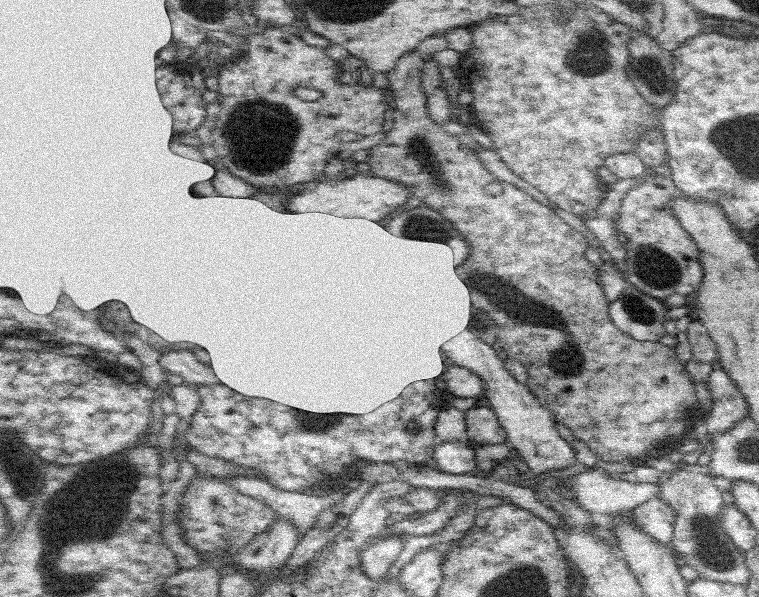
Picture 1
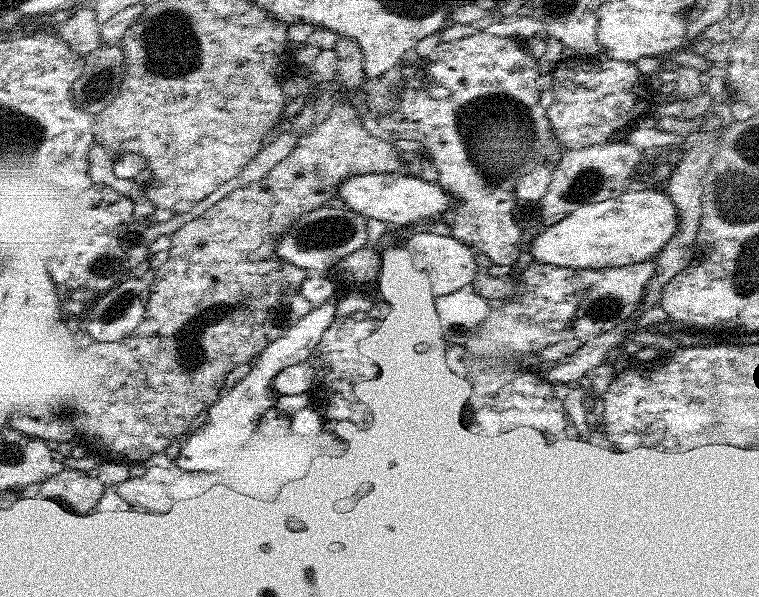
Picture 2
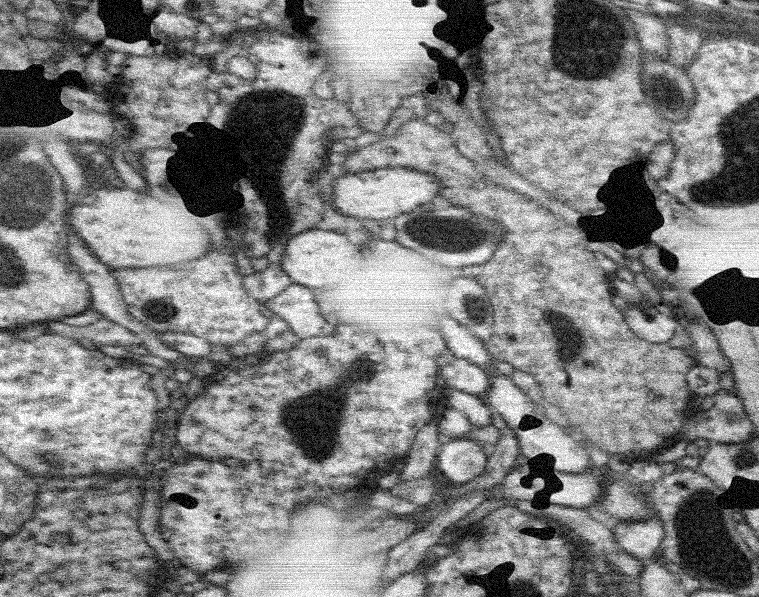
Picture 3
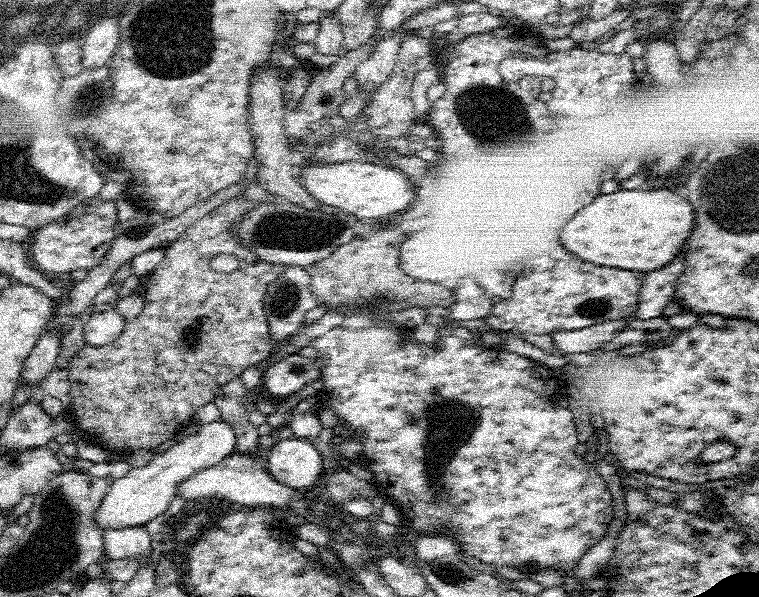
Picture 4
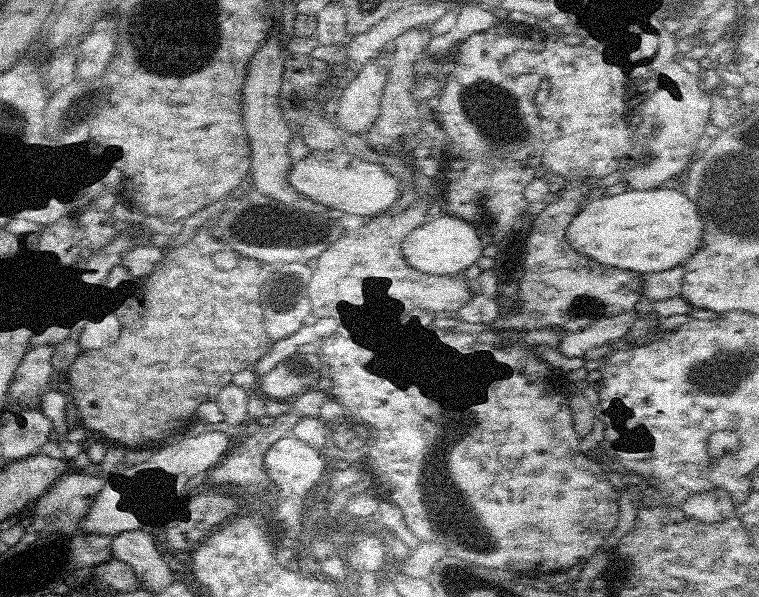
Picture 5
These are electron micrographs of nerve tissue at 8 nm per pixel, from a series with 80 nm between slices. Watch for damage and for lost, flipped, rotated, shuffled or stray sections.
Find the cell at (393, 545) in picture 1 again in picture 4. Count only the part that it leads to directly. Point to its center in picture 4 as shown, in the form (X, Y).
(401, 578)

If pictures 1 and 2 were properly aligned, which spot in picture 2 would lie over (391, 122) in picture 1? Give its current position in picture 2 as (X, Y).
(367, 122)

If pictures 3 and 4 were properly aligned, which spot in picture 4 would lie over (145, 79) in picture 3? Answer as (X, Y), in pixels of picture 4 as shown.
(613, 79)

